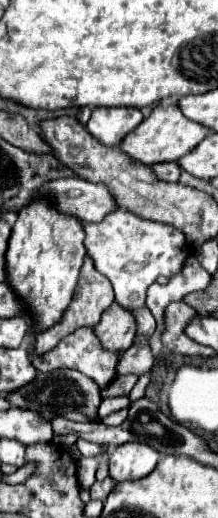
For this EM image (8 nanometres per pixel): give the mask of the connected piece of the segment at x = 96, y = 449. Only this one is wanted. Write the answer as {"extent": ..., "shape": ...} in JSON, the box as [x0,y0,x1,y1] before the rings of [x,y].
{"extent":[76,439,108,457],"shape":[[[78,439],[76,447],[78,447],[78,451],[82,453],[82,457],[98,457],[98,455],[102,455],[102,453],[108,451],[108,445],[90,443],[90,441],[84,441],[84,439]]]}

